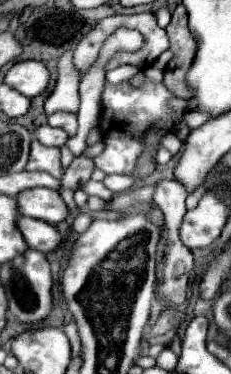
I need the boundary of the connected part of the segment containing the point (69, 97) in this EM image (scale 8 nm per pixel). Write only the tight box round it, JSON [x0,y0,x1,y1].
[45,49,81,115]

